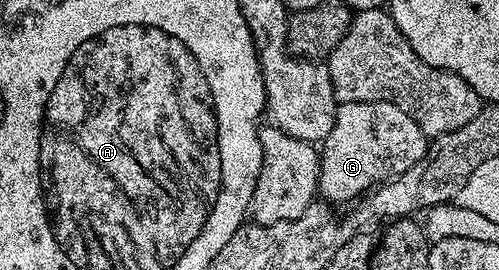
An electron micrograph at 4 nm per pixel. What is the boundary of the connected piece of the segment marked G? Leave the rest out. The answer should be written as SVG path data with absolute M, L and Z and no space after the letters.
M389 100L340 104L336 109L334 126L318 152L319 195L332 206L344 204L347 200L359 201L379 184L385 184L398 174L406 174L406 170L410 170L410 166L428 155L429 151L429 137L425 136L418 122Z

